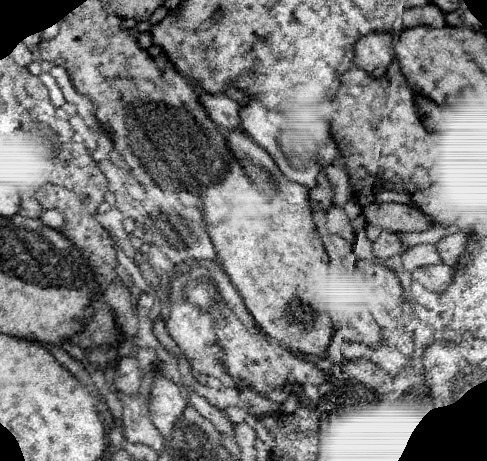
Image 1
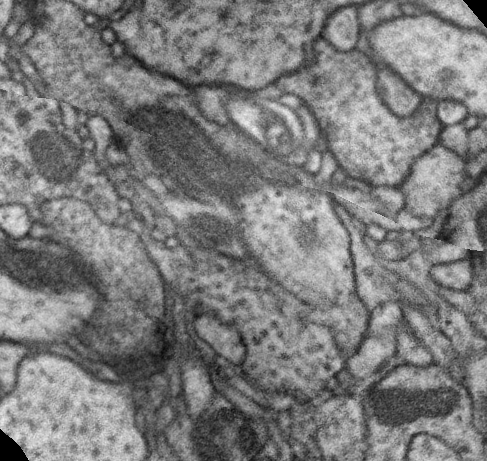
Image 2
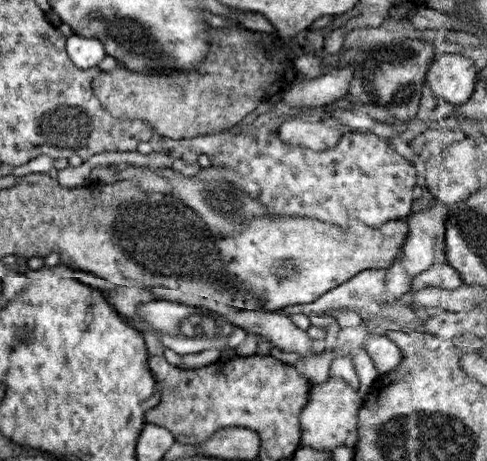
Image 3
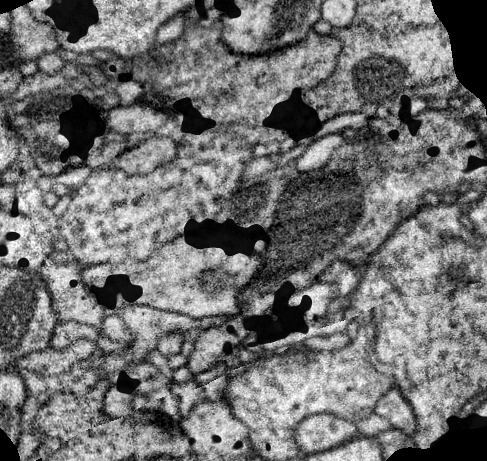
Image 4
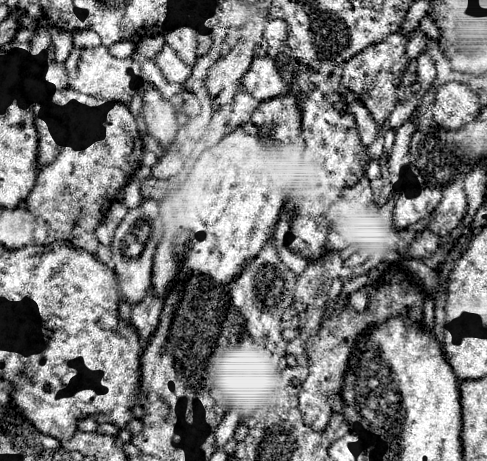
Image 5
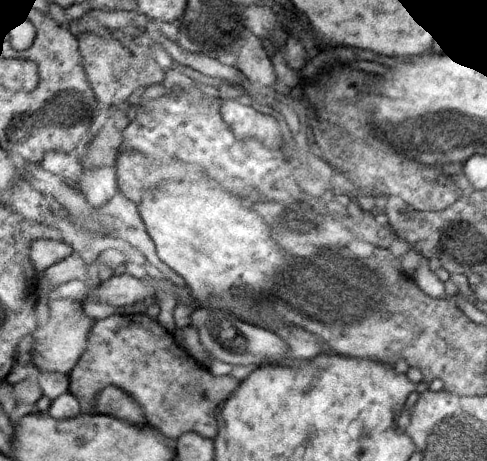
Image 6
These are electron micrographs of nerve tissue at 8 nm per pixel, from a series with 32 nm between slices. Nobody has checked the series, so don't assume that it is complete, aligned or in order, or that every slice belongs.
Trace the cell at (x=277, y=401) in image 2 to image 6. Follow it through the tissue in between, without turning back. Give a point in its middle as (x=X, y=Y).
(x=175, y=79)

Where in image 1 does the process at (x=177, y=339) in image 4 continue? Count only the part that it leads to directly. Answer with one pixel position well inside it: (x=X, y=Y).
(x=388, y=243)

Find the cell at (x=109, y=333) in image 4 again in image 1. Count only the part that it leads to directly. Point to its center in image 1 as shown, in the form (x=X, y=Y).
(x=353, y=321)

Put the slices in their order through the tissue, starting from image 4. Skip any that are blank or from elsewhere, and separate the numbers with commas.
4, 3, 2, 6, 5, 1

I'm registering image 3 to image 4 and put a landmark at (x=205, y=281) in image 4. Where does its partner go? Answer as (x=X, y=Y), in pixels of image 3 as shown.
(x=293, y=269)

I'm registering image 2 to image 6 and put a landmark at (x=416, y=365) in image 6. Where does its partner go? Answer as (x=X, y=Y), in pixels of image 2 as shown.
(x=104, y=45)

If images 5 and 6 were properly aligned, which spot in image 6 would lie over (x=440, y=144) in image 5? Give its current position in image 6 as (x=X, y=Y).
(x=198, y=21)

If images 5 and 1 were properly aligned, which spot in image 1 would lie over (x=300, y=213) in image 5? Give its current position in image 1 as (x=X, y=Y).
(x=223, y=299)

